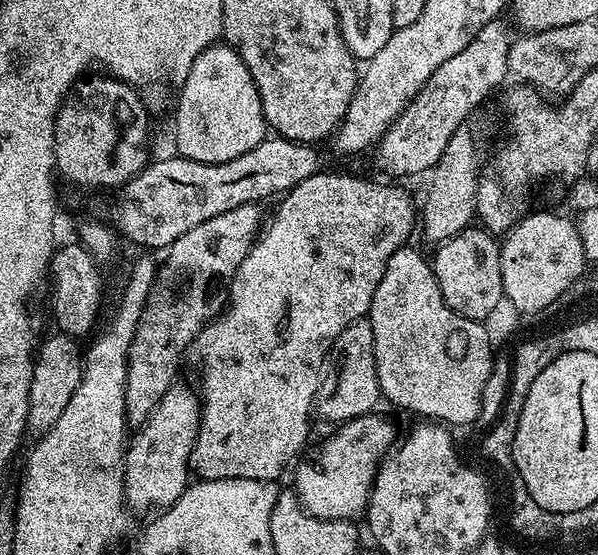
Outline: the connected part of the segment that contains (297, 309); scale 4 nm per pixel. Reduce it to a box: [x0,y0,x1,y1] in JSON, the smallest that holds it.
[190,172,418,482]

